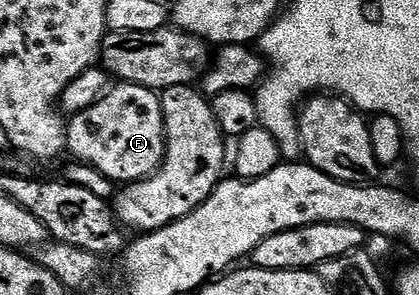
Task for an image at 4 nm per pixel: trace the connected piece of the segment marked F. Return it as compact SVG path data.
M116 83L96 104L74 113L65 127L66 151L72 152L78 163L93 166L93 170L105 174L112 182L145 180L163 164L167 145L163 102L154 88Z

